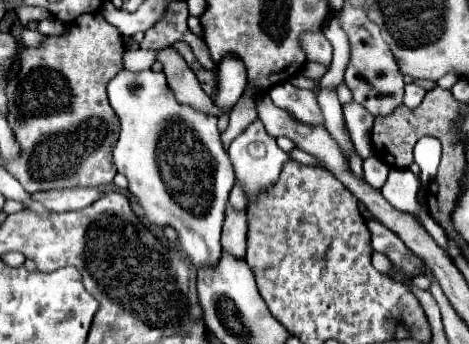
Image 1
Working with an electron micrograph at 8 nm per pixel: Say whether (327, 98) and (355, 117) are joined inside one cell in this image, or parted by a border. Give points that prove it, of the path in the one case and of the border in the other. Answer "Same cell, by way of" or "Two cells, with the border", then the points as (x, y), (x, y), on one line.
Two cells, with the border (343, 105), (342, 110), (344, 111), (344, 120), (347, 129), (349, 130), (352, 142), (354, 143), (356, 153)

